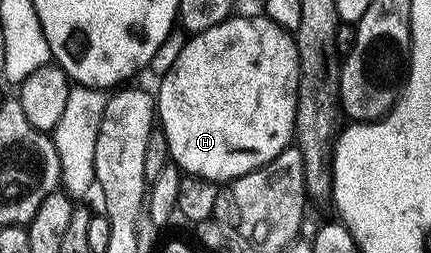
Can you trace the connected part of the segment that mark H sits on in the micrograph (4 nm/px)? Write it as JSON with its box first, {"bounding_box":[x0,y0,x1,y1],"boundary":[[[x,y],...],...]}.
{"bounding_box":[155,16,300,184],"boundary":[[[233,16],[214,28],[206,28],[201,34],[191,35],[187,40],[189,42],[177,52],[172,67],[164,74],[164,79],[160,82],[160,94],[155,95],[158,126],[165,134],[169,159],[179,166],[185,175],[204,178],[207,182],[227,184],[238,176],[246,176],[246,172],[254,172],[260,166],[265,166],[270,160],[274,160],[274,156],[278,156],[278,152],[282,152],[293,141],[296,132],[296,97],[300,79],[296,40],[289,31],[263,16],[257,16],[257,18]]]}

